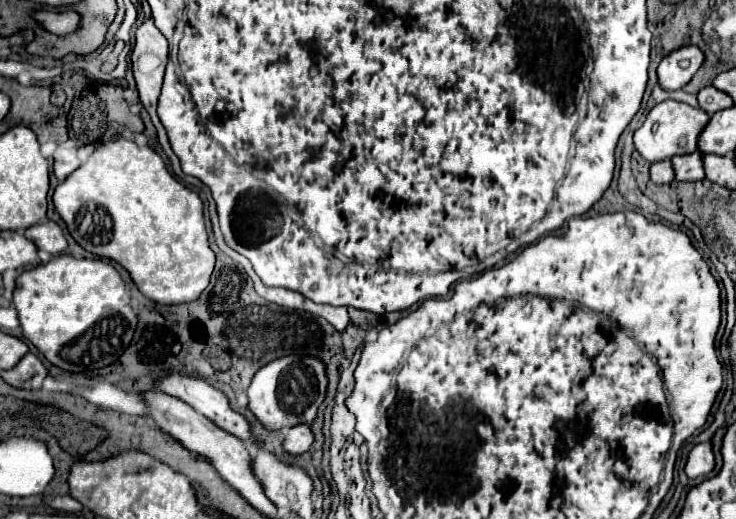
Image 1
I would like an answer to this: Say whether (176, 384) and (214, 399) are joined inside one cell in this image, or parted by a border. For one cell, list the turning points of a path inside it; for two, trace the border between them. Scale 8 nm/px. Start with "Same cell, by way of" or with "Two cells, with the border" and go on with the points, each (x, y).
Same cell, by way of (191, 386)

